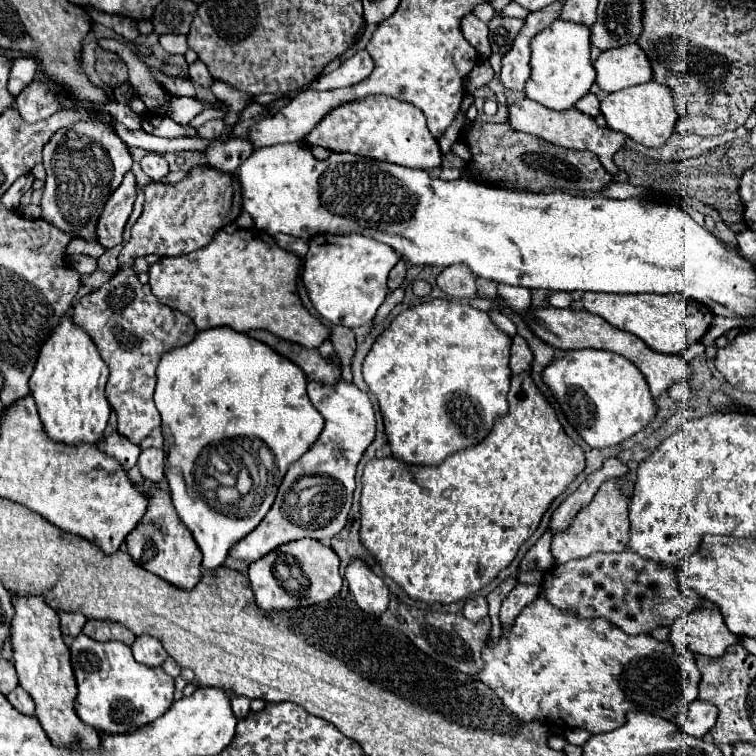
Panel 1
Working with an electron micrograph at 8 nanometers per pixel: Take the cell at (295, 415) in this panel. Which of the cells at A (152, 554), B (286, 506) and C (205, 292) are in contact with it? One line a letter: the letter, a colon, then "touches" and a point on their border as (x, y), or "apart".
A: touches (188, 530)
B: touches (289, 466)
C: touches (225, 327)

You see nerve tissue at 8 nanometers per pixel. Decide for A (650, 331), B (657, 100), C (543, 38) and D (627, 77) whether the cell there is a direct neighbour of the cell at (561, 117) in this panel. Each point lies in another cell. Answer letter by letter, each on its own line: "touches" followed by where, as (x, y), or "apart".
A: apart
B: touches (618, 131)
C: touches (546, 107)
D: apart

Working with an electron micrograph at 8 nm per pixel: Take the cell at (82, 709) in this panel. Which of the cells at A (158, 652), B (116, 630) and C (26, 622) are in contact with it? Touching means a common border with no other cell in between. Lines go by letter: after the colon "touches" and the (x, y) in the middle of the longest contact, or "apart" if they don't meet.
A: touches (139, 662)
B: touches (105, 640)
C: touches (76, 693)

